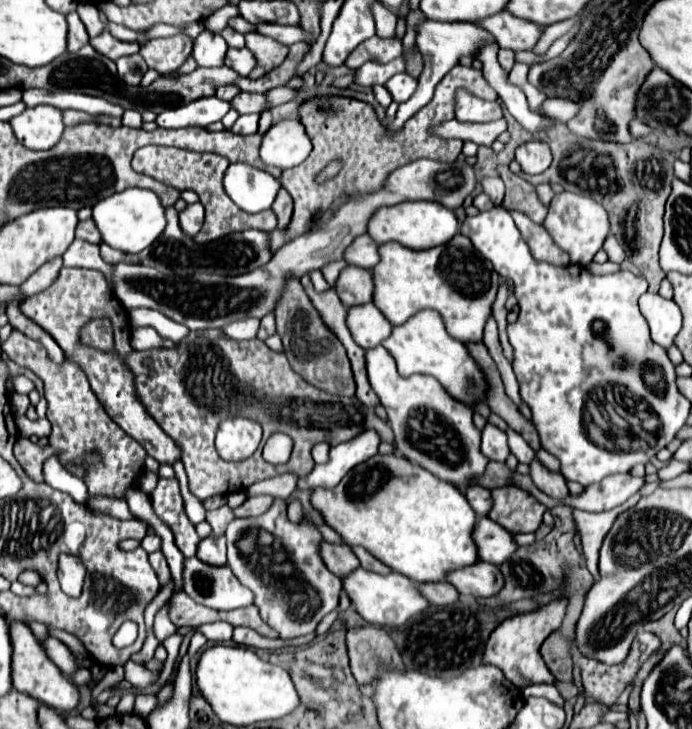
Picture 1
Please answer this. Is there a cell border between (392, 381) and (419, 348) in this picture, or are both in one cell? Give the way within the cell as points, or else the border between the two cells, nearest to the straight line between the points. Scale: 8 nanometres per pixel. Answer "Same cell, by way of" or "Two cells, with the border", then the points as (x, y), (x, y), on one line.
Two cells, with the border (382, 345), (395, 359), (398, 372), (403, 377), (409, 378), (411, 375), (416, 374), (431, 375), (441, 385)

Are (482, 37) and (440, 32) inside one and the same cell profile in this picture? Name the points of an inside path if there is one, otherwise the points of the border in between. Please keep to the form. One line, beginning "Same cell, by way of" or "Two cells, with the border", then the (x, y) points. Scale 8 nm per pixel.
Same cell, by way of (461, 32)

